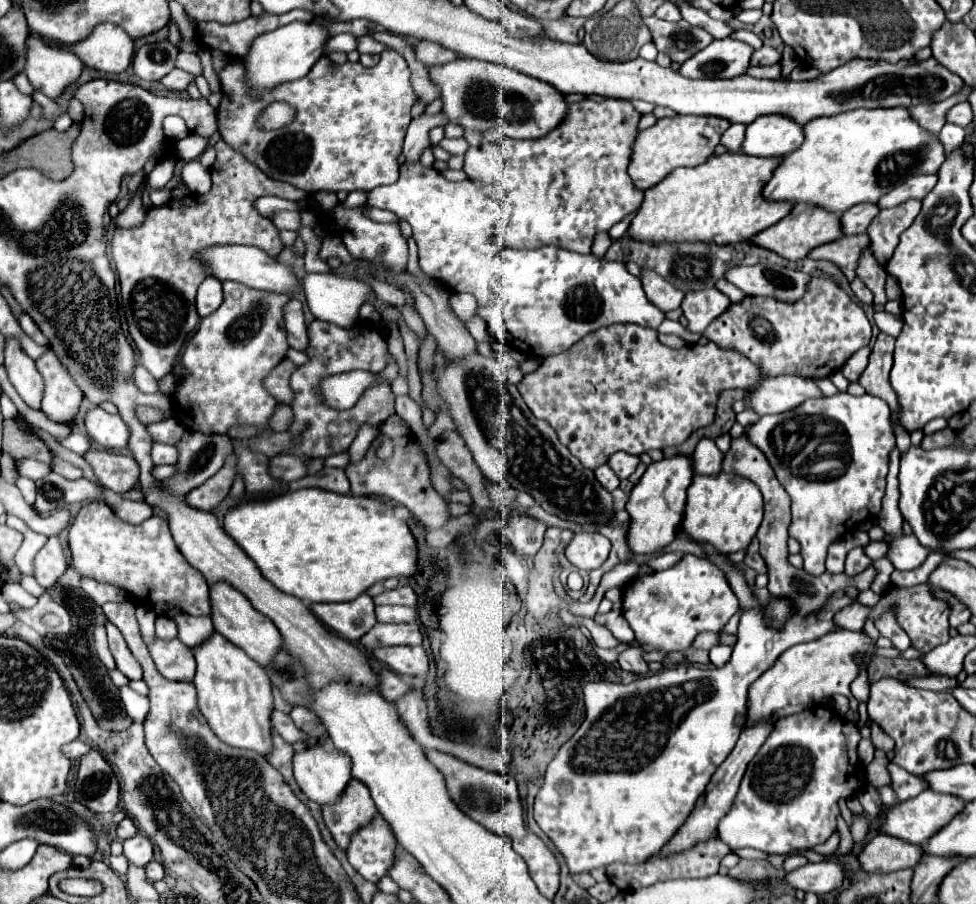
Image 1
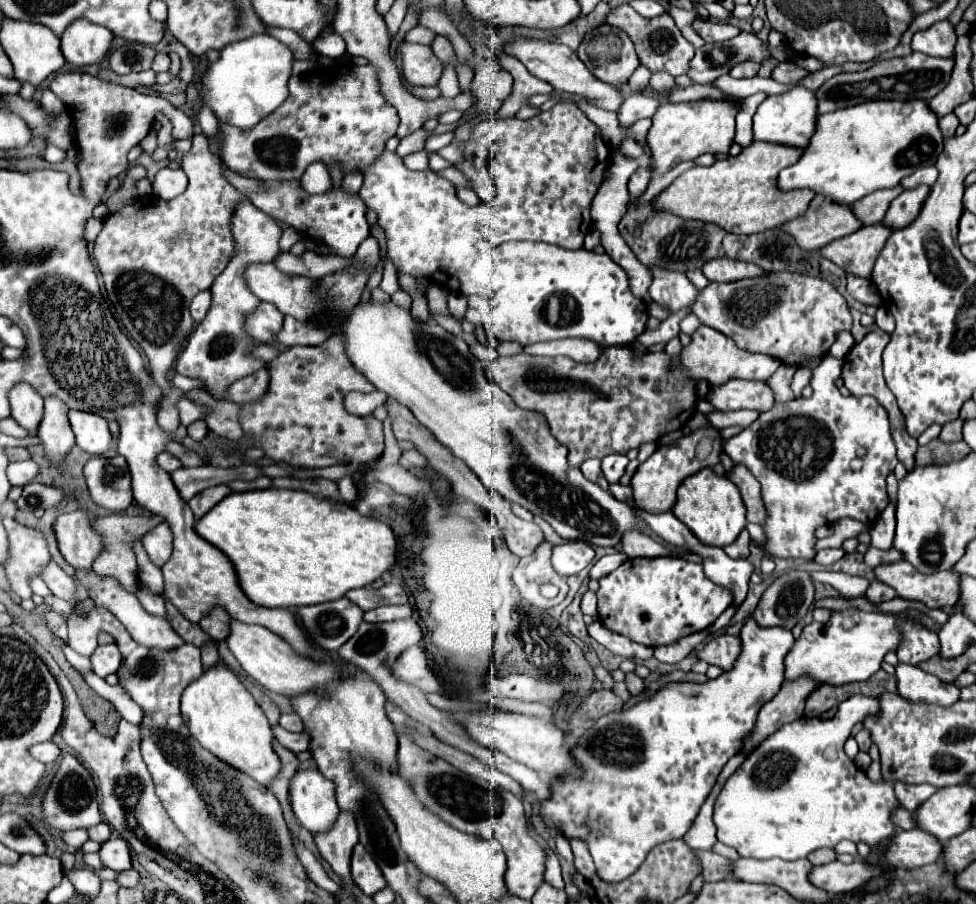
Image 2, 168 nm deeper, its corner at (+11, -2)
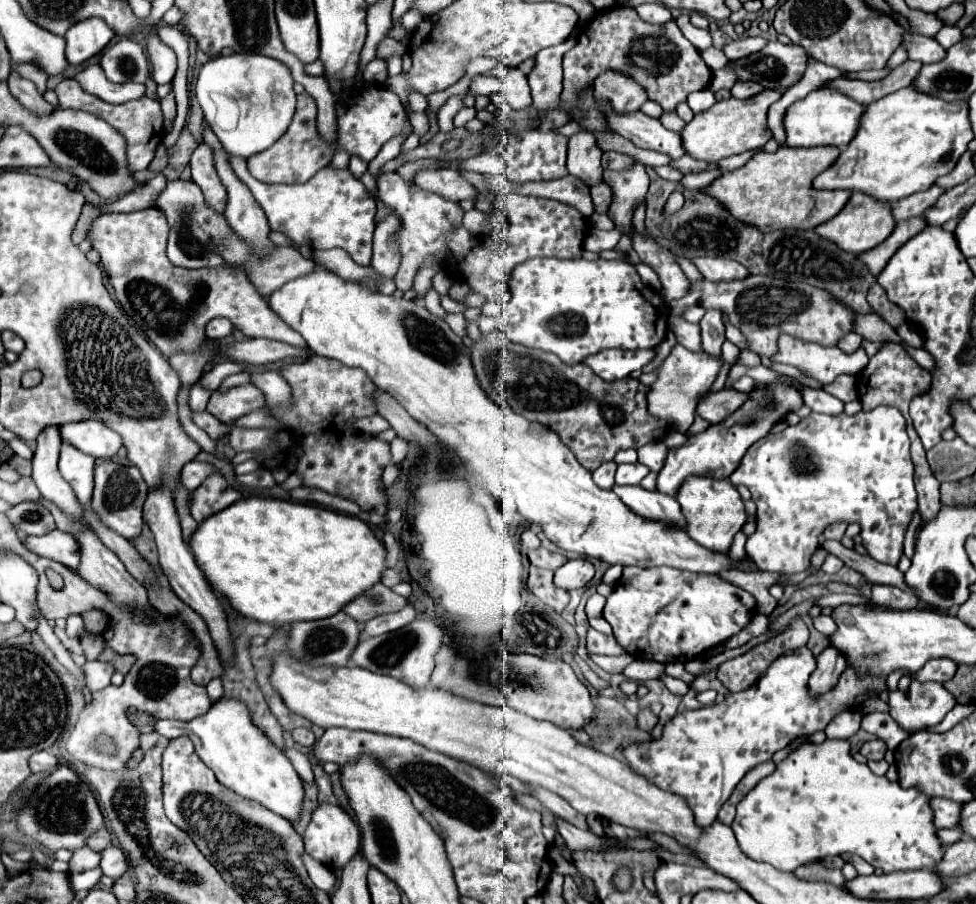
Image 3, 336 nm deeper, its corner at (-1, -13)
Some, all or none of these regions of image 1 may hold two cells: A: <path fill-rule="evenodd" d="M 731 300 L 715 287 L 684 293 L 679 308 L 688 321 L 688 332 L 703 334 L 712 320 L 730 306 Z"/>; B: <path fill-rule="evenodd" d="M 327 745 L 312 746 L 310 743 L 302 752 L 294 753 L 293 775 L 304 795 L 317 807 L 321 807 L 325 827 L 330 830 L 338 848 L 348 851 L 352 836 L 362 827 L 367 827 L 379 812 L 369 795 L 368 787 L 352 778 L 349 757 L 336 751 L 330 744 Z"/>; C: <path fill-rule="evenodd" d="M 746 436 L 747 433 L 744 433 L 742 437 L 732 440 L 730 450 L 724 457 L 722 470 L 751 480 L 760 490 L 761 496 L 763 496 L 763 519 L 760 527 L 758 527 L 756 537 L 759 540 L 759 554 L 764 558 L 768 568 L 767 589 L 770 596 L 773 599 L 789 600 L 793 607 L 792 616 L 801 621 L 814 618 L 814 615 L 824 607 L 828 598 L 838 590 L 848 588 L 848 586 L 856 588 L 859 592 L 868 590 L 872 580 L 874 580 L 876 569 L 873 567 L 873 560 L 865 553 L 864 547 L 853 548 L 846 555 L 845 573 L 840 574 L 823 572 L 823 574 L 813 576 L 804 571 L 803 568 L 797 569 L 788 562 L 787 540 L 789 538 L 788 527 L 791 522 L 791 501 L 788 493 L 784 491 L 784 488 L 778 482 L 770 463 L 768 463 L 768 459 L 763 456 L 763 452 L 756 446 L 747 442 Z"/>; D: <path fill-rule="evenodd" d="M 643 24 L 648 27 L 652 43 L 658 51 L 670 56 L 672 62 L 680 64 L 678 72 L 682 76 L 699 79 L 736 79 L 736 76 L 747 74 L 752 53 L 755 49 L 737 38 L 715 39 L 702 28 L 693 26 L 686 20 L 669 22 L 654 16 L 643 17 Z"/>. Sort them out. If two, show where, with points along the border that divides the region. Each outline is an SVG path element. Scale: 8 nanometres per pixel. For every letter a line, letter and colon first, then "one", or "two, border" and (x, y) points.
A: one
B: two, border (352, 778), (337, 802), (321, 807)
C: two, border (872, 565), (853, 575), (845, 573)
D: two, border (715, 39), (697, 52), (680, 65)

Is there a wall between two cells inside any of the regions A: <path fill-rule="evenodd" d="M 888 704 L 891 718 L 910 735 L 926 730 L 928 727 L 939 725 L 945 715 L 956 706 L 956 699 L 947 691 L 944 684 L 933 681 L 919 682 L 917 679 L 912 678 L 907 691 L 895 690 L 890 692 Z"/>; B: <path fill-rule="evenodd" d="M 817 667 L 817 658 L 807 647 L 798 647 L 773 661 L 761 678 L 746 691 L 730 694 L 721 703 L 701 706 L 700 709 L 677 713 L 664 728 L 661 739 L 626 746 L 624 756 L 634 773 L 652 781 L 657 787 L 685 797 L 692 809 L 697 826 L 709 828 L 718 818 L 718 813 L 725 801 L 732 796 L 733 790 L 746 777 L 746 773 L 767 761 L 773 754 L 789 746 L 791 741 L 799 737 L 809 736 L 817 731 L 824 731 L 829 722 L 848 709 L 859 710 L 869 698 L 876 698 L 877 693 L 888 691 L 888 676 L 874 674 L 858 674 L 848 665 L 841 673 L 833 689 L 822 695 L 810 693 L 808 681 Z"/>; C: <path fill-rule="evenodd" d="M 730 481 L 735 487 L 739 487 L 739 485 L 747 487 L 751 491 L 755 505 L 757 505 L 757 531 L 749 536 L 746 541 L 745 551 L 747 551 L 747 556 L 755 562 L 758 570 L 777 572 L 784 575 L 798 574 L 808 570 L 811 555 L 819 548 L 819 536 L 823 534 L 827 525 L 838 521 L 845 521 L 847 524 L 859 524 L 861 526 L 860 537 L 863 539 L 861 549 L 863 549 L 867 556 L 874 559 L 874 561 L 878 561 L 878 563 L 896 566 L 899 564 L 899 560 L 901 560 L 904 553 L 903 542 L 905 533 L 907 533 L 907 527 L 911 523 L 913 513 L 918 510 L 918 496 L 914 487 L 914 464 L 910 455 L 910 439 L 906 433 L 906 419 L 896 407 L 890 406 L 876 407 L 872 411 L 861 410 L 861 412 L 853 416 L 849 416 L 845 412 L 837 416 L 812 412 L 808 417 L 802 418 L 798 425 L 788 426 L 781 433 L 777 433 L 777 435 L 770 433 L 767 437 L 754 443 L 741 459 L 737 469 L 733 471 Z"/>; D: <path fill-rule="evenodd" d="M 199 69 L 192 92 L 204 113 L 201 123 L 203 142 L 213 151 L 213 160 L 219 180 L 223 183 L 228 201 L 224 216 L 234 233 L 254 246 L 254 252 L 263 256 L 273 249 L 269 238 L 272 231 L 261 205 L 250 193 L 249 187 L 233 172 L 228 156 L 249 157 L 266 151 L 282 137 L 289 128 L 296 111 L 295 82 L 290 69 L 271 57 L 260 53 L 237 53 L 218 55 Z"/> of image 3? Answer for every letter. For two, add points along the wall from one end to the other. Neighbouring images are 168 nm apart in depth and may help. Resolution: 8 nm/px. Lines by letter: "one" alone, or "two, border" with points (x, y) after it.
A: one
B: one
C: one
D: two, border (204, 120), (216, 138), (228, 155)

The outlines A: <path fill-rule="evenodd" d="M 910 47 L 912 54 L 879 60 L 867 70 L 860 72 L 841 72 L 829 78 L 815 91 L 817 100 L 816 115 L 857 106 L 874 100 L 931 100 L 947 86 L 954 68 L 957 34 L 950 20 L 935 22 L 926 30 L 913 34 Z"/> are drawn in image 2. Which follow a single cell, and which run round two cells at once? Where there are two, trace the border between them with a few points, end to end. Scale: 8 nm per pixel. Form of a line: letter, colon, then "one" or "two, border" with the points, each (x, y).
A: two, border (913, 51), (933, 56), (953, 59)

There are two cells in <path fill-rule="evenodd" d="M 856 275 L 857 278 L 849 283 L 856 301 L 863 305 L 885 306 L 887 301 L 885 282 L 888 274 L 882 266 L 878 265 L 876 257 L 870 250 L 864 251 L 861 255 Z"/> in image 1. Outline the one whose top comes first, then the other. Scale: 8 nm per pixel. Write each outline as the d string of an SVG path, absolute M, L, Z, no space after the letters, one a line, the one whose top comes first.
M864 251L861 255L856 270L857 278L864 281L865 286L873 293L873 305L883 307L887 297L885 293L885 282L888 274L882 266L878 265L876 257L871 251Z
M854 278L849 283L852 293L856 297L856 301L863 305L873 304L873 293L865 286L864 281L861 278Z

